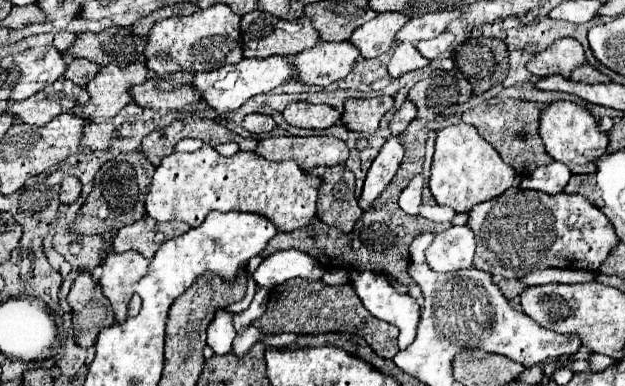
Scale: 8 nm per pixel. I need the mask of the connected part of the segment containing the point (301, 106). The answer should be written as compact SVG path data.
M292 102L282 112L284 120L298 128L330 128L340 122L340 112L328 104Z

